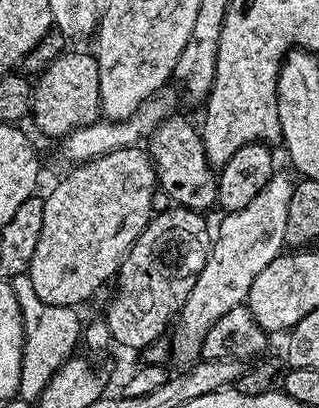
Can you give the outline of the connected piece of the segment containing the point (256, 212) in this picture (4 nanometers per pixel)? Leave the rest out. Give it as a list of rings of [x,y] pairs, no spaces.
[[[281,172],[274,173],[247,208],[239,208],[222,217],[219,236],[212,239],[209,258],[199,272],[176,323],[171,358],[173,354],[178,367],[188,368],[202,357],[205,337],[207,332],[211,332],[215,320],[219,320],[219,316],[227,316],[231,308],[242,305],[248,299],[251,284],[255,284],[255,276],[259,276],[259,272],[263,272],[263,268],[267,268],[267,264],[286,249],[287,208],[291,204],[294,185],[294,179]]]

